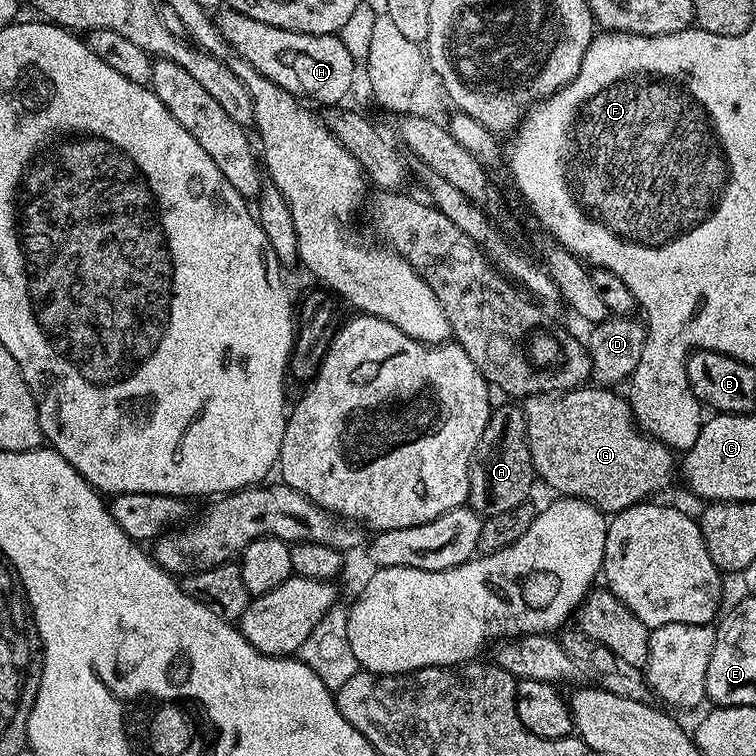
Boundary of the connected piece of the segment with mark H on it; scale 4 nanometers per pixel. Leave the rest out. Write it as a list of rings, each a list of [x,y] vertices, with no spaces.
[[[231,10],[221,11],[220,14],[218,27],[229,49],[241,60],[254,66],[254,70],[270,78],[270,82],[282,86],[293,96],[308,102],[317,100],[320,106],[336,106],[351,90],[358,62],[346,50],[339,35],[319,36],[282,30],[278,26],[258,22],[258,18],[250,18],[246,14]]]

